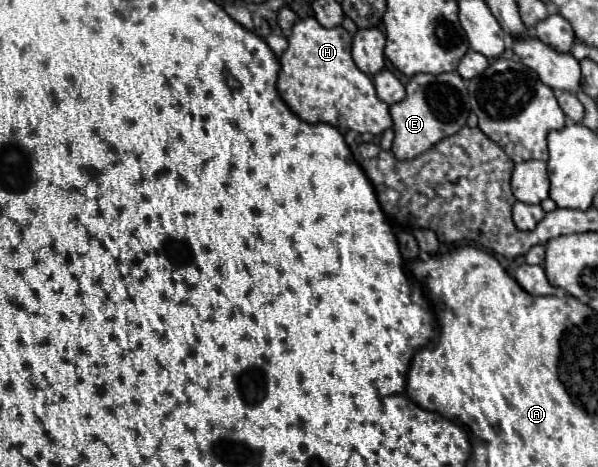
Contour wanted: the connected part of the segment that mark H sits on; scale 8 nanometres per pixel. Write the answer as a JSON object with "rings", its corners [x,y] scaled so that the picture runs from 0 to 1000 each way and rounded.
{"rings":[[[512,36],[492,49],[488,75],[482,79],[482,105],[468,122],[468,161],[465,161],[465,199],[472,216],[485,229],[492,246],[498,246],[512,263],[548,263],[565,276],[589,276],[595,285],[622,285],[639,289],[639,281],[656,272],[656,255],[649,242],[649,225],[629,208],[622,169],[605,156],[585,118],[589,79],[575,58],[542,62],[525,36]]]}

